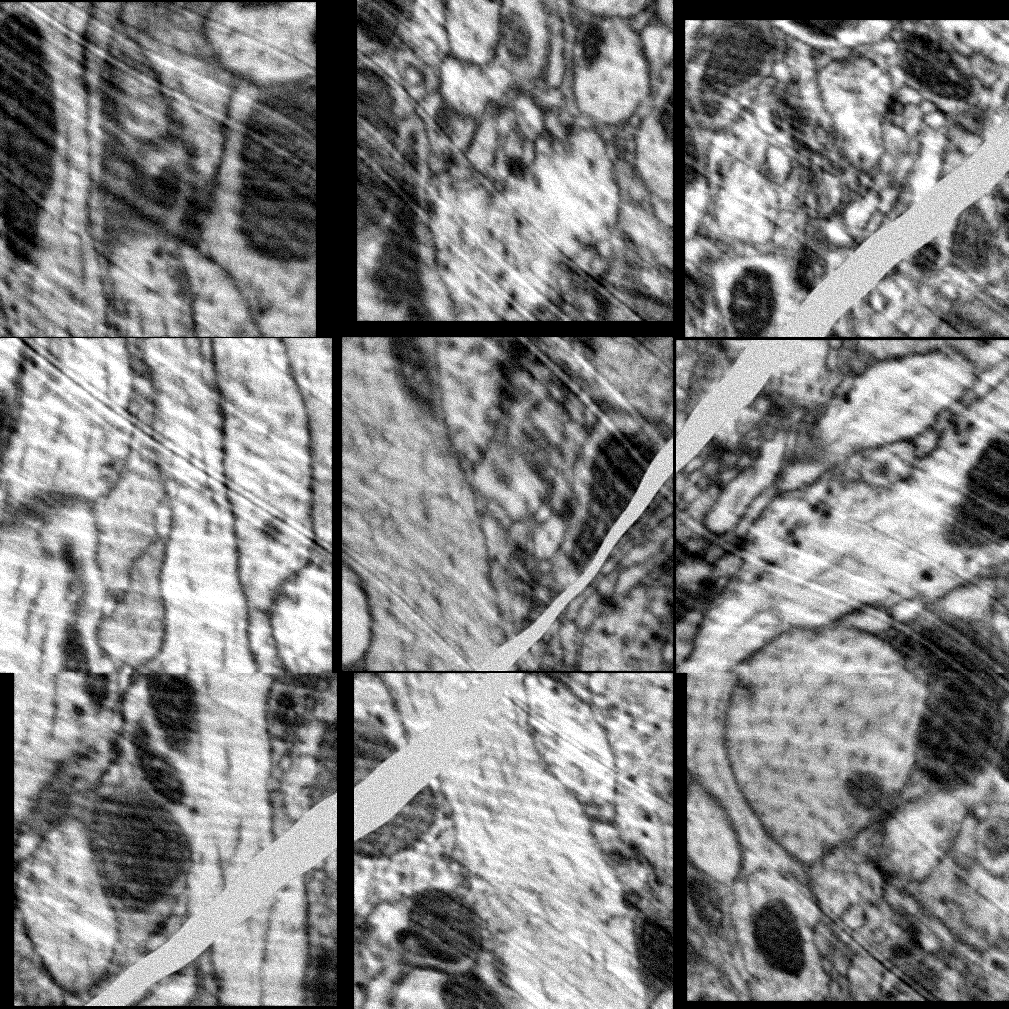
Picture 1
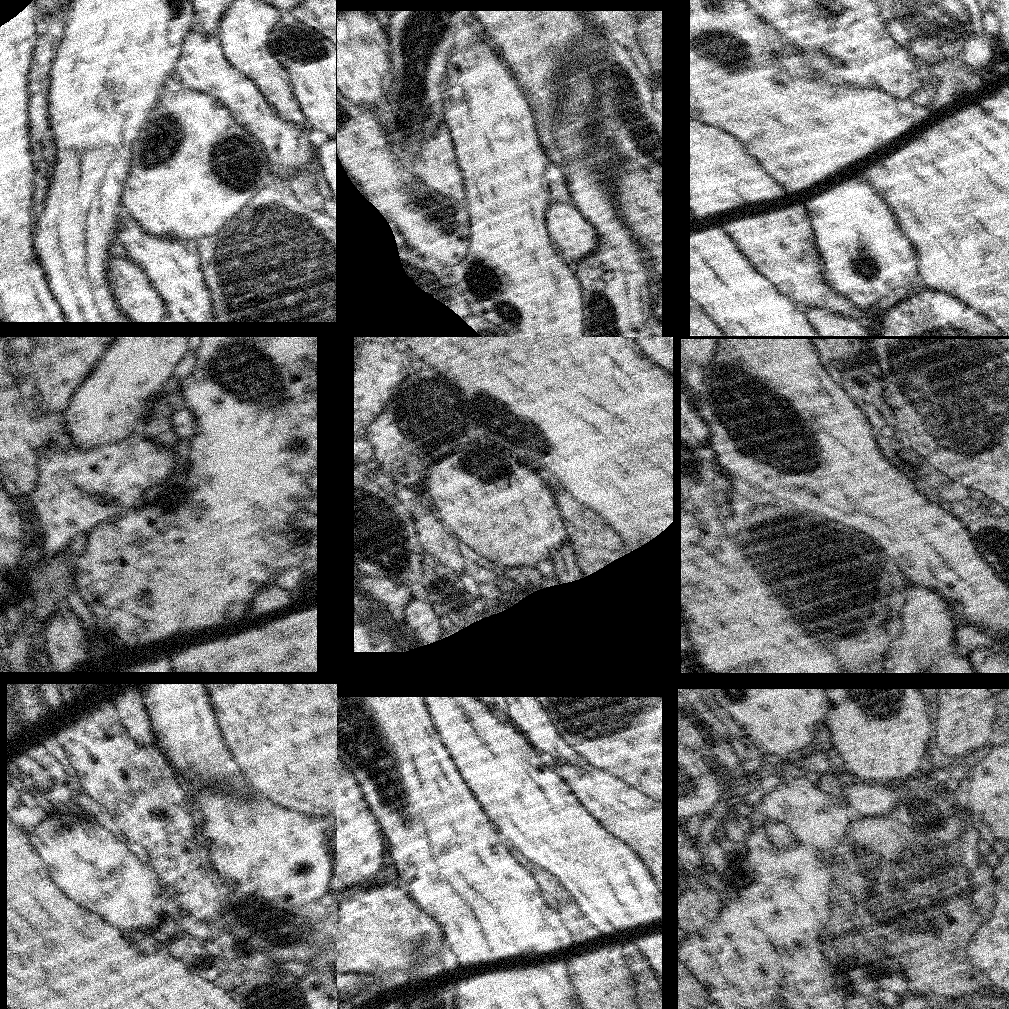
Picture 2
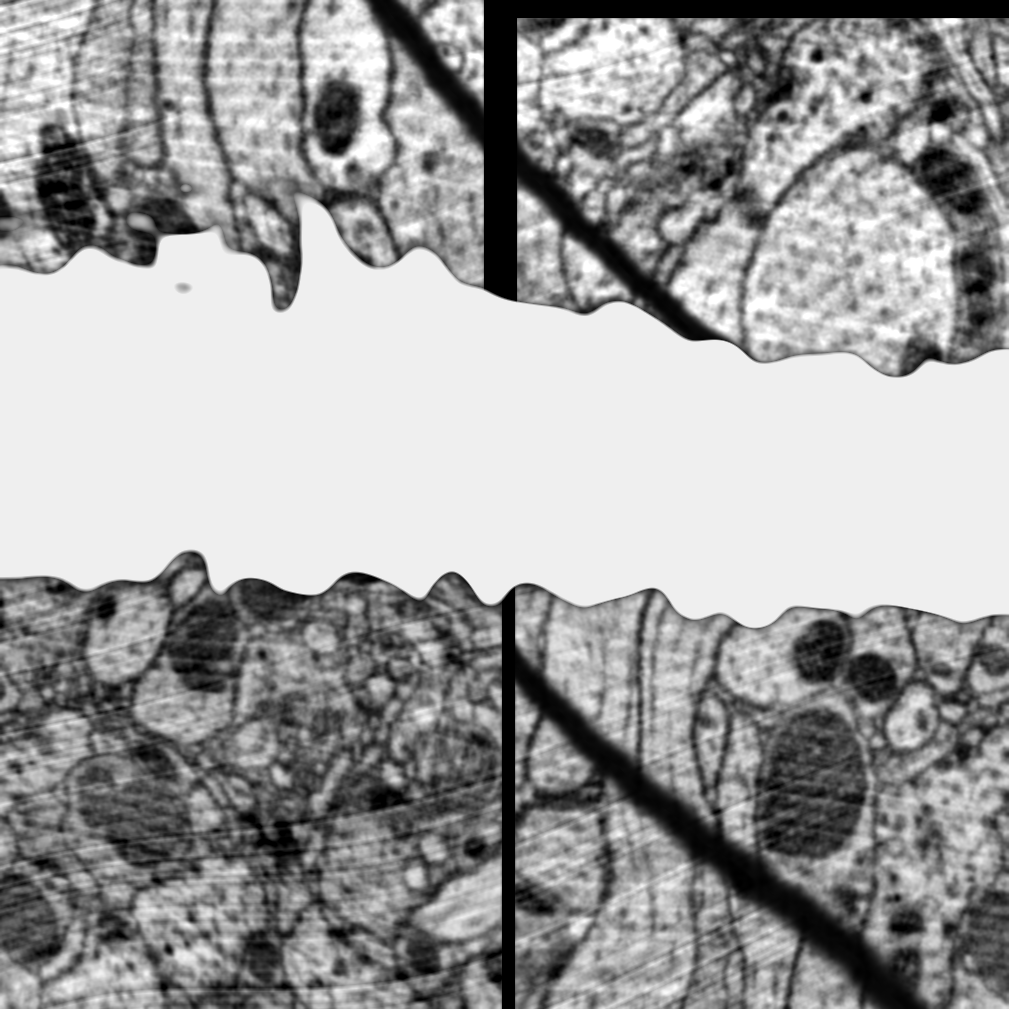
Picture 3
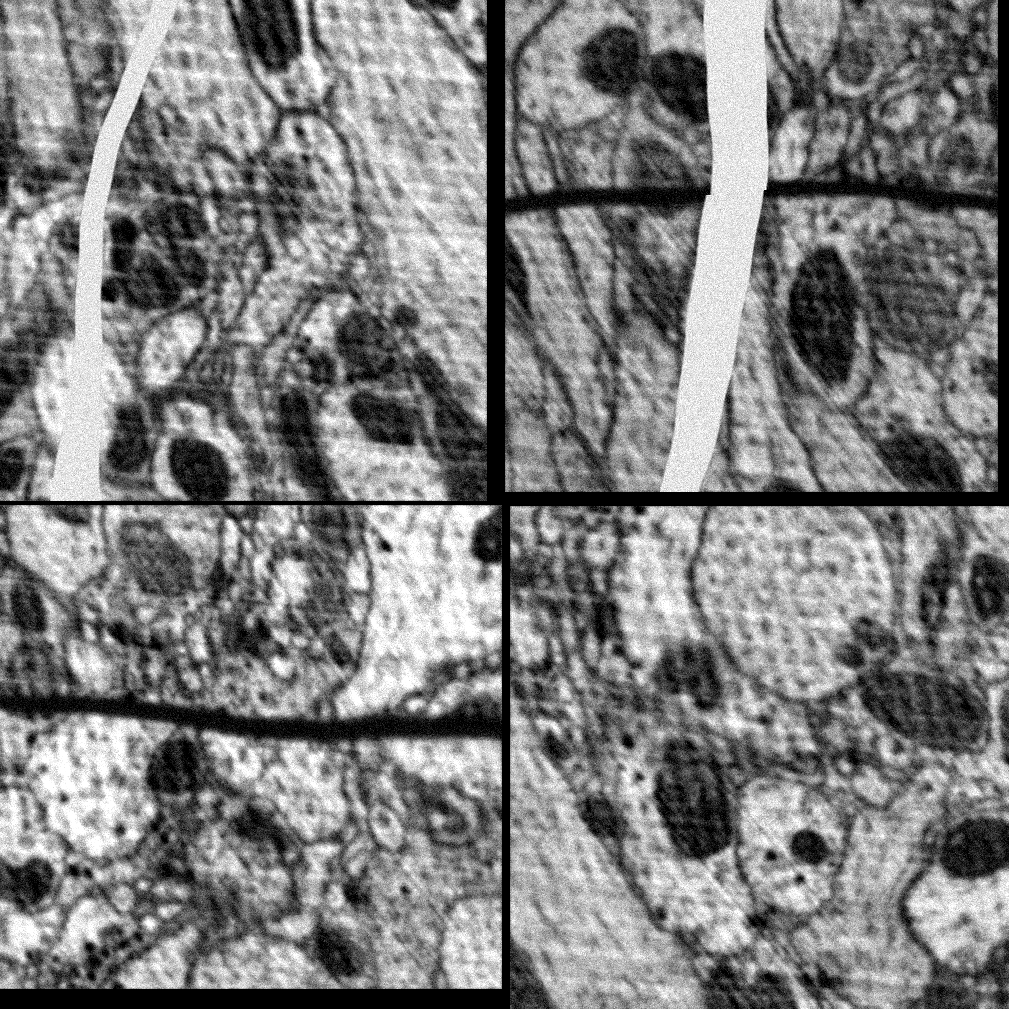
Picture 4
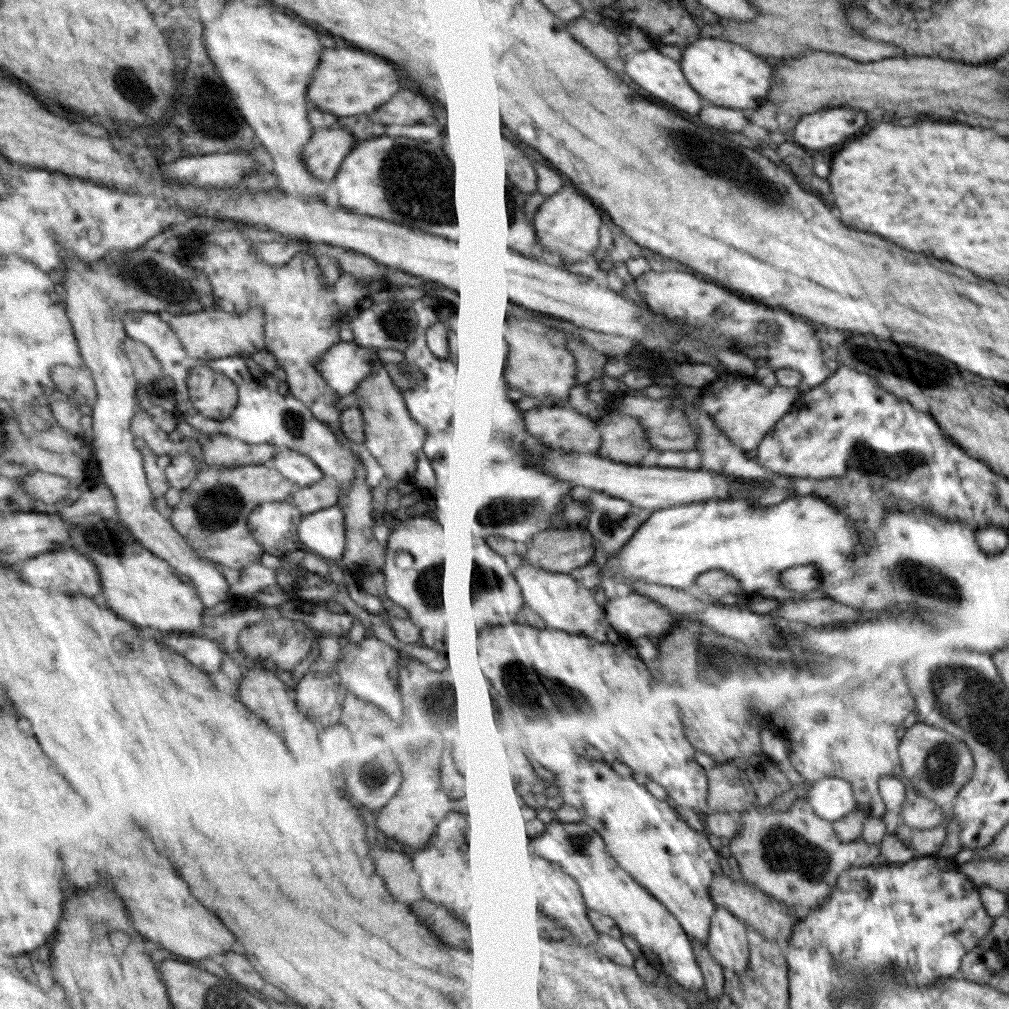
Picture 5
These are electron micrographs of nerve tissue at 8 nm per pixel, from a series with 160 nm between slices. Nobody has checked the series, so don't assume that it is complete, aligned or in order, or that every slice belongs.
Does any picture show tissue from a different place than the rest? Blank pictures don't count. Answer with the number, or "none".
5

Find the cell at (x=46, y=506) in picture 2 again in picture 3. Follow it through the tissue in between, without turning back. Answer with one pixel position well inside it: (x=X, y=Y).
(x=337, y=986)

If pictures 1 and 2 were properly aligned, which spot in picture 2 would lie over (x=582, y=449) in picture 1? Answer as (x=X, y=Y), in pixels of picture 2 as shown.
(x=985, y=3)

